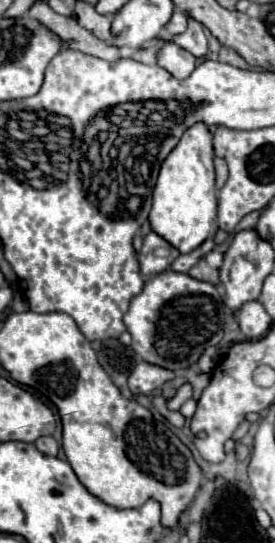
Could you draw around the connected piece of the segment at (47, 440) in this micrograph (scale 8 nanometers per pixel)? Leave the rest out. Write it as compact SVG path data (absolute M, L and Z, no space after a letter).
M42 436L34 442L34 446L42 452L42 454L48 454L48 456L56 456L58 450L60 450L60 444L52 438L52 436Z

